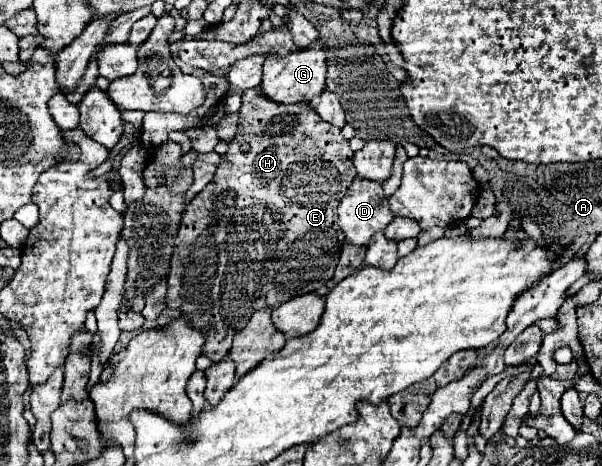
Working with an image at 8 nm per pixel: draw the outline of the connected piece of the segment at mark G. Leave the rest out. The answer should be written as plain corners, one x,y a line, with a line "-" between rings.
316,41
310,49
288,53
286,57
270,55
264,63
264,77
260,91
276,103
310,103
326,89
326,47

